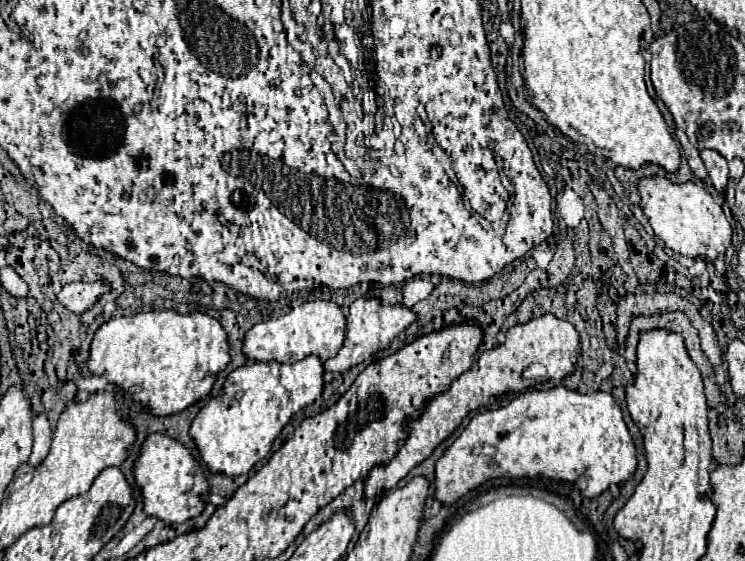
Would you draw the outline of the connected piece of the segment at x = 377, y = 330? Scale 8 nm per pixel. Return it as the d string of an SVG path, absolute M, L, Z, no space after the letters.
M355 299L349 305L349 313L347 313L347 327L345 327L345 341L343 347L339 349L339 353L333 359L327 359L323 363L325 371L333 371L333 373L345 373L347 369L355 367L357 363L363 363L365 359L373 357L377 351L387 349L387 345L401 333L405 331L413 321L417 319L417 315L403 307L403 305L383 305L379 299Z

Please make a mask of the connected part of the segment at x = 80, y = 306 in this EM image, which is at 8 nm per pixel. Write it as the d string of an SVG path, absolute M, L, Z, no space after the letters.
M97 281L97 283L77 283L77 285L69 285L63 287L61 293L57 295L59 303L63 307L67 307L71 313L81 315L83 311L87 311L99 295L103 295L105 291L109 291L109 285L105 281Z

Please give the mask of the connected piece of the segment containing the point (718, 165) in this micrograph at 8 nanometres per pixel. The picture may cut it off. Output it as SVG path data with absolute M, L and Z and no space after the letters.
M703 149L701 151L701 159L709 171L709 177L711 177L711 183L713 187L723 193L725 187L727 187L727 179L729 179L729 169L727 169L727 161L713 149Z

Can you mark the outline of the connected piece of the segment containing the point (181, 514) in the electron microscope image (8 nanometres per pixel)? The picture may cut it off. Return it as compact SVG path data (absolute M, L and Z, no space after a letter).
M149 433L141 445L141 453L135 459L133 467L135 483L143 495L143 513L155 515L165 523L183 523L191 517L197 517L203 507L203 495L207 495L205 473L199 469L199 463L191 453L171 437L161 433Z

